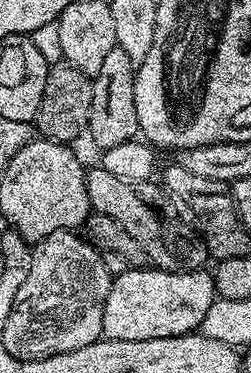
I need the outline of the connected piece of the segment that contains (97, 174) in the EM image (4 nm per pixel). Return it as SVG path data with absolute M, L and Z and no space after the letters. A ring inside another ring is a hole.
M96 164L93 170L91 167L86 173L86 192L90 196L93 211L102 216L110 216L110 220L122 224L122 228L126 228L126 232L130 232L130 236L134 236L134 240L138 240L138 244L142 244L149 263L155 269L199 270L205 265L204 261L209 261L210 255L207 246L204 244L204 239L200 237L193 227L191 230L186 223L179 222L176 218L163 218L160 215L160 210L156 207L156 201L163 194L166 194L163 185L157 184L155 181L143 182L142 184L126 184L126 180L118 180L118 176L113 176L111 172L106 172L104 165Z

